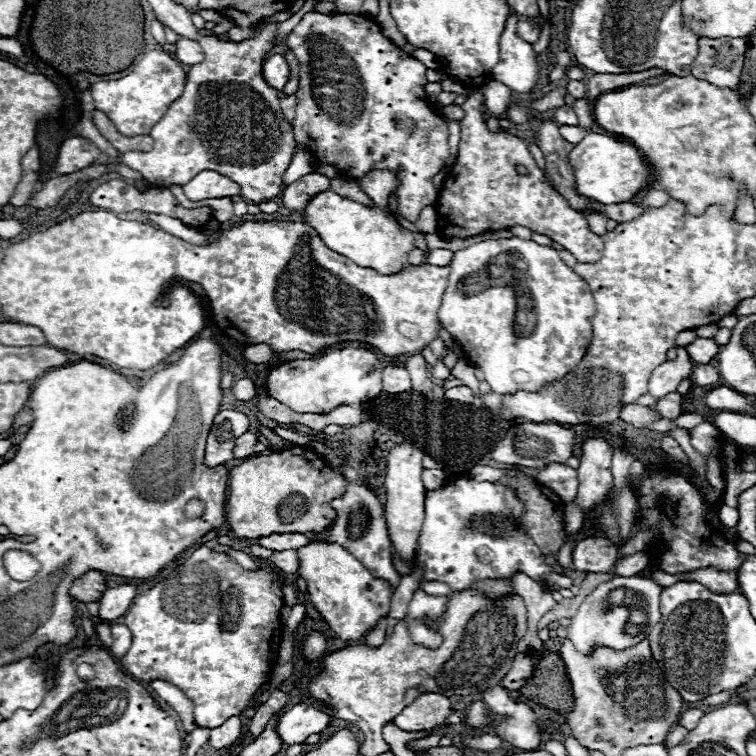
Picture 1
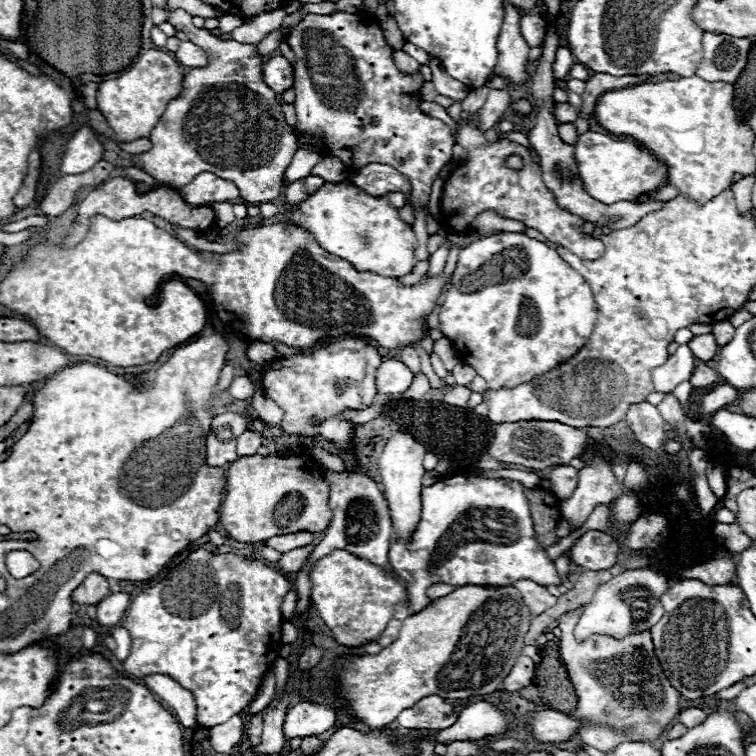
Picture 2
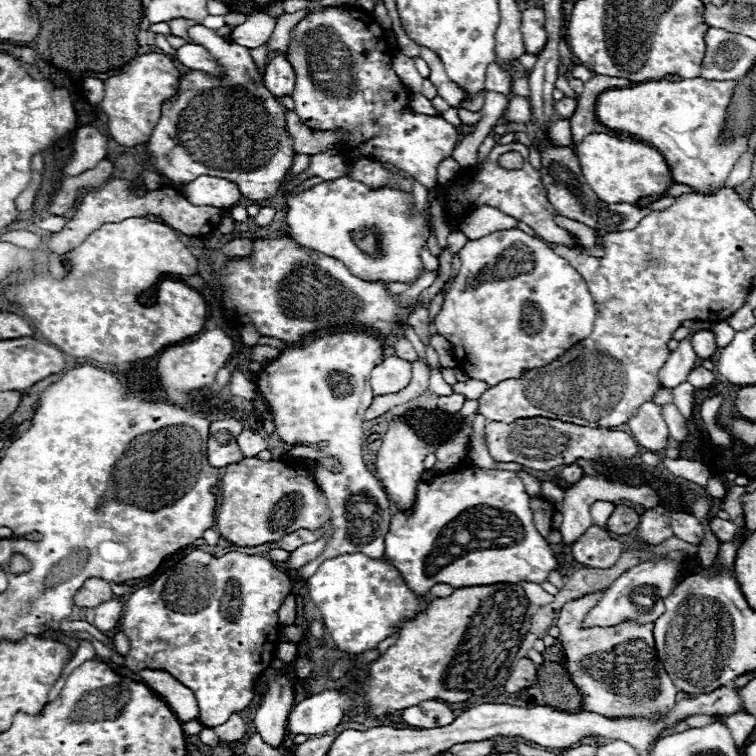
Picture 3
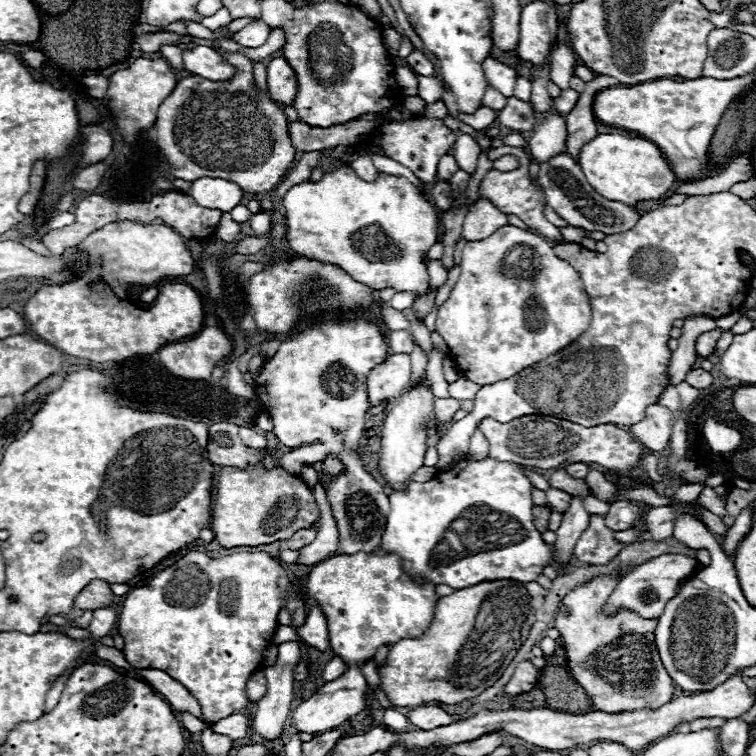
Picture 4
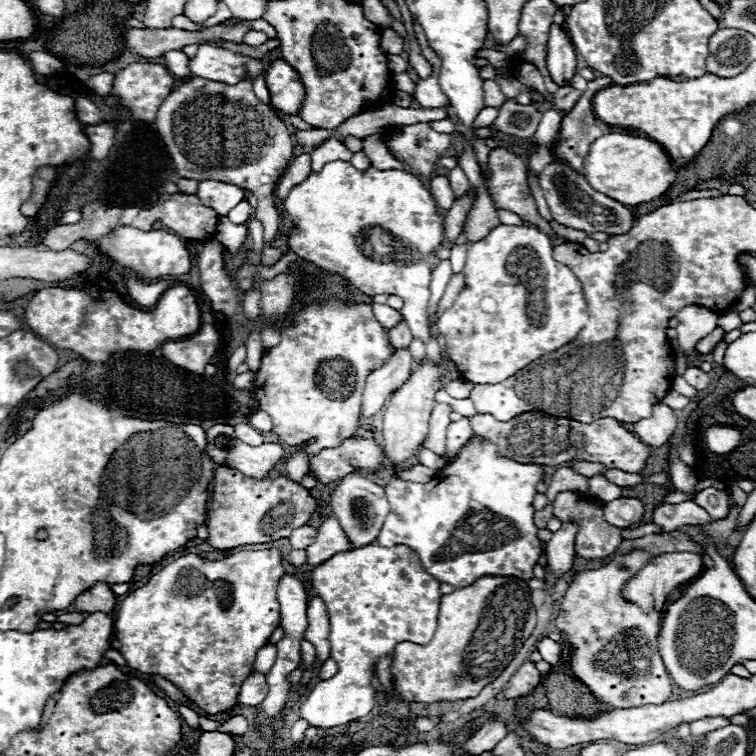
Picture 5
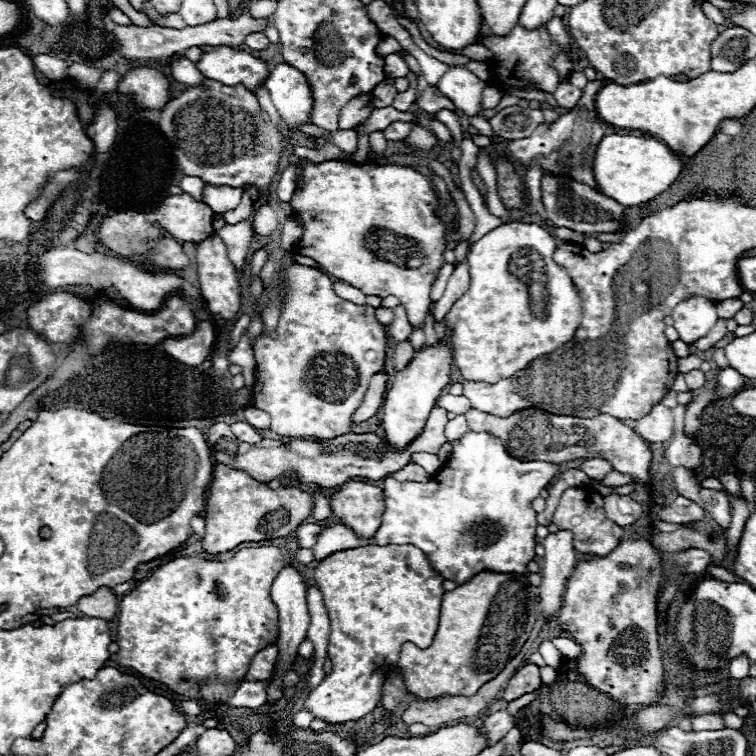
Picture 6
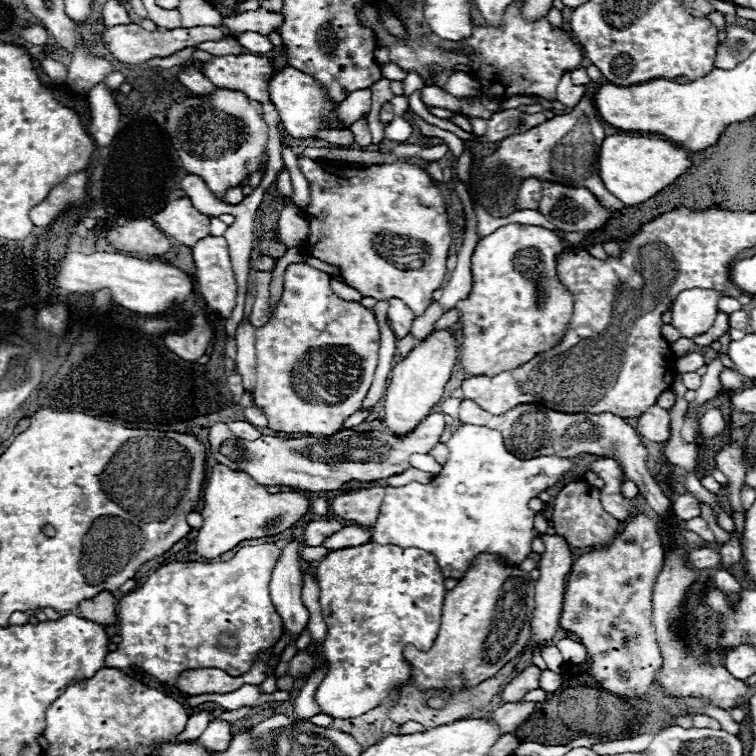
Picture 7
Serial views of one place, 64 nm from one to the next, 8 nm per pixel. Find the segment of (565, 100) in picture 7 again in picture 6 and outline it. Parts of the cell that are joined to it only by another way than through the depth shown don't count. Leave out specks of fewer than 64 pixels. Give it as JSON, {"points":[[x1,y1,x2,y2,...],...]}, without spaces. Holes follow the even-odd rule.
{"points":[[566,80,560,82,558,88,556,88,556,92,554,92,554,98,556,98,556,102,558,102,562,108,574,108,576,102,580,100,580,96,582,96,582,90,576,88,576,86,572,86,572,84,566,82]]}

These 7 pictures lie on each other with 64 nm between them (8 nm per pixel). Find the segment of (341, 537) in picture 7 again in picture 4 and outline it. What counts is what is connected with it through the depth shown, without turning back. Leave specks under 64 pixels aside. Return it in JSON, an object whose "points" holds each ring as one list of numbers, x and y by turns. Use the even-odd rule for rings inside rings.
{"points":[[320,484,312,486,312,494,314,500,320,508,320,522,318,522,318,536,312,544,300,548,300,560,298,564,306,564,306,566,314,566,326,558,330,558,332,554,338,552,338,528,336,528,336,520,332,516,326,492]]}

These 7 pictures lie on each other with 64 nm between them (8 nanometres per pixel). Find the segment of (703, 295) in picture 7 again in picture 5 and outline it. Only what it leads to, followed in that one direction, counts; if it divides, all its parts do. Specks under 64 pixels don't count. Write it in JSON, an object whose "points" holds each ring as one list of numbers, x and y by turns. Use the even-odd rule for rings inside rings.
{"points":[[688,306,676,314,676,320,678,320,678,326,676,326,678,344,684,350,684,356,676,358,676,374,682,376,686,372,686,362,688,362,688,356,694,352,696,342,708,336,716,328,718,314,708,308]]}

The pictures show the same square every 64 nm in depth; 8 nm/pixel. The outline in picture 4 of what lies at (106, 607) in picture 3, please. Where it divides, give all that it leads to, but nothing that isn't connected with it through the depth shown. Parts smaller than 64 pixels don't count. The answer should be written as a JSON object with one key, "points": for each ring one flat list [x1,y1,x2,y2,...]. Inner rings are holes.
{"points":[[114,606,100,608,100,610,92,612,92,622,86,626,86,630,90,632,90,638,94,642,100,642,100,638,108,636,114,630,116,620,118,620,118,612]]}

